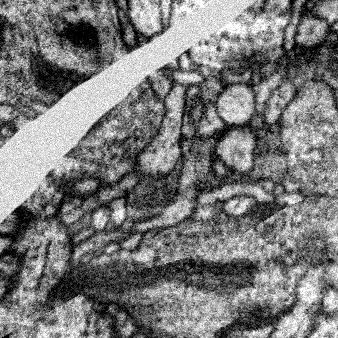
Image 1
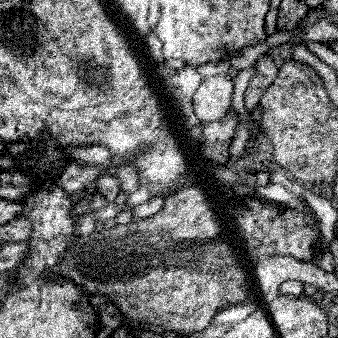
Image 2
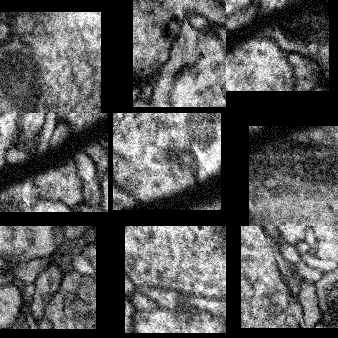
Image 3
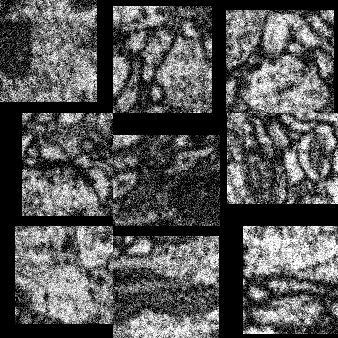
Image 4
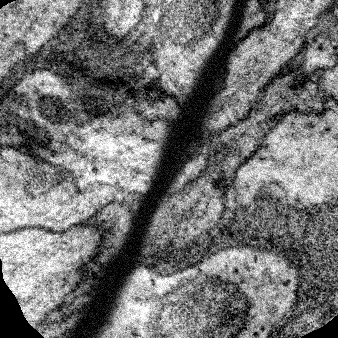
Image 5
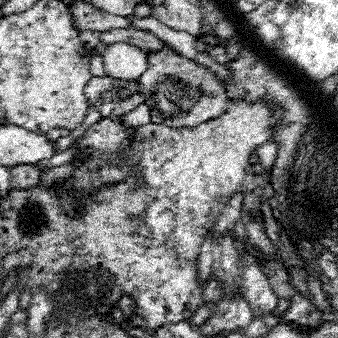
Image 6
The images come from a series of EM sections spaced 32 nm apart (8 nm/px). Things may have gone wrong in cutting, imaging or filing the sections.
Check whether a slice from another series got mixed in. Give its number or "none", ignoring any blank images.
5

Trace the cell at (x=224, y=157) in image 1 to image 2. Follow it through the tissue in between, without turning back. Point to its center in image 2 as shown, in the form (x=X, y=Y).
(x=218, y=136)

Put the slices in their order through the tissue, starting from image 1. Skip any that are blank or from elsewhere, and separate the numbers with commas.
1, 2, 3, 4, 6

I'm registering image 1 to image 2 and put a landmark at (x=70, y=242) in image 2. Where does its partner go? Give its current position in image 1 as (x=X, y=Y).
(x=58, y=275)

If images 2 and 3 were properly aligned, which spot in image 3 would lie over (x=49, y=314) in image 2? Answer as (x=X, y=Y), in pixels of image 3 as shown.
(x=245, y=69)

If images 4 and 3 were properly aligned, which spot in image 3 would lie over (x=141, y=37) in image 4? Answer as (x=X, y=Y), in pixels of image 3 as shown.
(x=30, y=266)

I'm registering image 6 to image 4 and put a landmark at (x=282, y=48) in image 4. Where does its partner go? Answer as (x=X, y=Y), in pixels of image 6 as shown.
(x=282, y=31)

